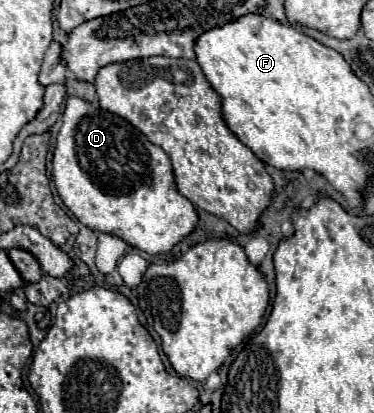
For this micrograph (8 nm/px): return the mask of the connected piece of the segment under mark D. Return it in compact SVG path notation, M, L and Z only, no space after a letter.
M78 96L66 98L62 128L58 132L56 148L52 154L52 178L58 196L84 226L98 232L114 234L130 246L148 254L168 252L186 234L190 234L198 222L198 214L192 202L176 190L170 158L166 156L166 152L160 146L152 144L124 118L102 110L98 104L92 104Z

